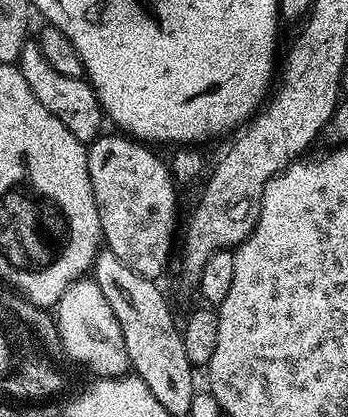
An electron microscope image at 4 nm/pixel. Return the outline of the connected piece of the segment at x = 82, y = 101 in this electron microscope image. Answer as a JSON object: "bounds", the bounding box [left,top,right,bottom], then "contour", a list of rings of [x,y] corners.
{"bounds":[19,38,102,146],"contour":[[[33,38],[25,41],[19,67],[23,78],[27,78],[27,86],[31,86],[31,94],[35,94],[35,98],[39,98],[39,102],[43,102],[43,106],[47,106],[47,110],[51,110],[51,114],[55,114],[55,118],[59,118],[59,122],[63,122],[63,126],[67,126],[67,130],[71,130],[71,134],[75,134],[75,138],[79,138],[81,144],[88,146],[102,135],[101,104],[88,79],[67,78],[63,74],[51,70],[51,62],[47,62],[47,58],[43,58],[43,50]]]}

